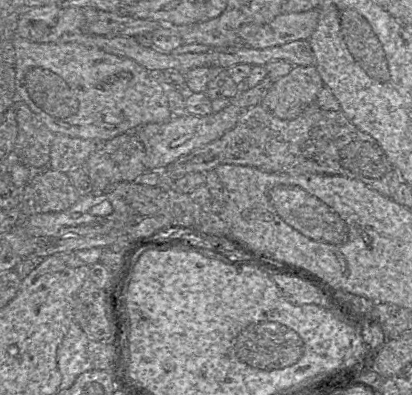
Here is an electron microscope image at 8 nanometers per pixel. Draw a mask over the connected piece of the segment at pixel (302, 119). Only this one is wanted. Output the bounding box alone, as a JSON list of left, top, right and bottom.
[163,86,394,198]

